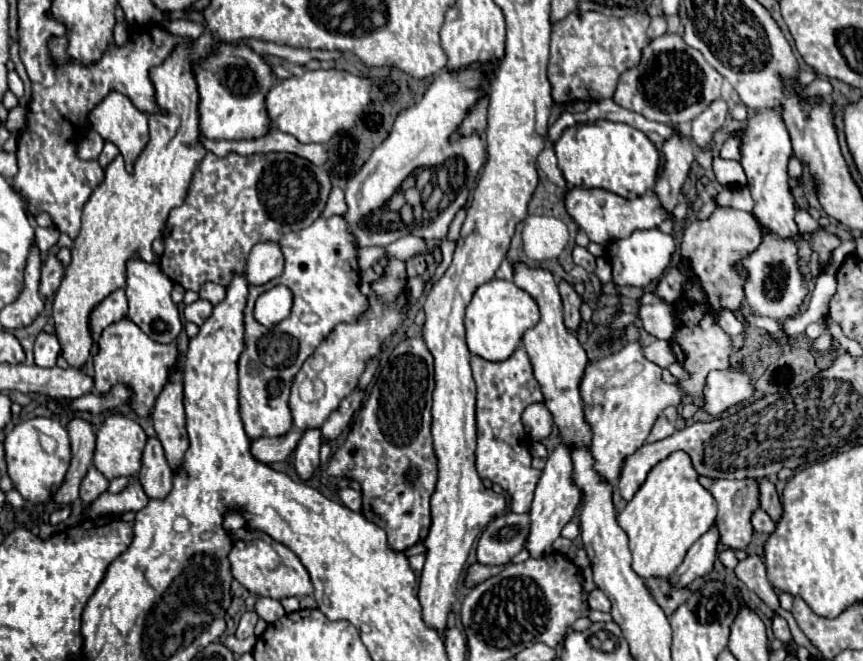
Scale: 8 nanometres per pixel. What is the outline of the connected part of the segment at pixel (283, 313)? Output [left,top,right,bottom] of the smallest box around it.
[254,286,292,329]

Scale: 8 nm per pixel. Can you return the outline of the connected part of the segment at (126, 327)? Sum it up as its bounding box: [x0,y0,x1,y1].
[94,318,178,416]

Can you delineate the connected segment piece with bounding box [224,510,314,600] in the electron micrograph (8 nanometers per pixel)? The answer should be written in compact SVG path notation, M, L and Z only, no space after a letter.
M234 510L224 516L224 528L234 534L234 548L230 552L232 574L252 594L282 600L282 598L290 598L290 596L296 596L296 598L310 596L314 592L308 570L302 566L302 562L298 560L298 556L290 548L268 538L268 534L264 534L264 532L256 534L256 532L246 530L244 518L240 518L240 514Z

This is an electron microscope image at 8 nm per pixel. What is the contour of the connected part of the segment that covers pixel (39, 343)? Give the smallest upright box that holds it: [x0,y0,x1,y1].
[34,332,60,368]

